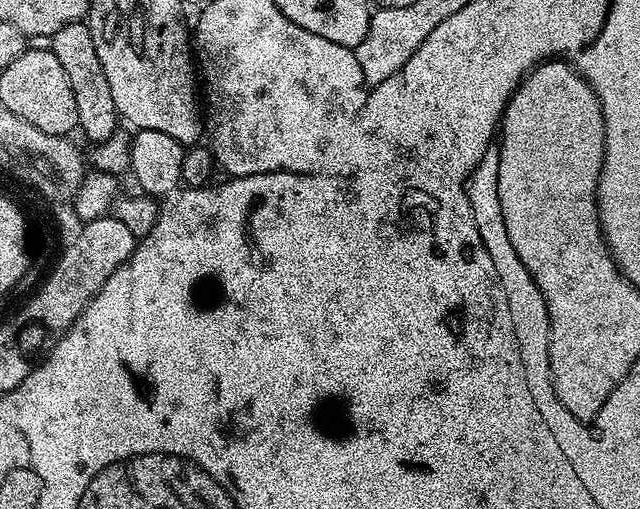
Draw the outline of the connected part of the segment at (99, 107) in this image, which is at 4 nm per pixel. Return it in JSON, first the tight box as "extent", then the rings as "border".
{"extent":[51,22,119,142],"border":[[[78,22],[63,26],[51,37],[51,50],[63,65],[67,82],[71,82],[71,90],[75,90],[75,110],[79,110],[77,119],[79,132],[82,132],[89,142],[100,142],[114,135],[118,129],[116,126],[119,125],[115,98],[111,98],[111,86],[107,83],[107,74],[103,74],[103,66],[99,66],[95,38],[91,38],[88,23]]]}

